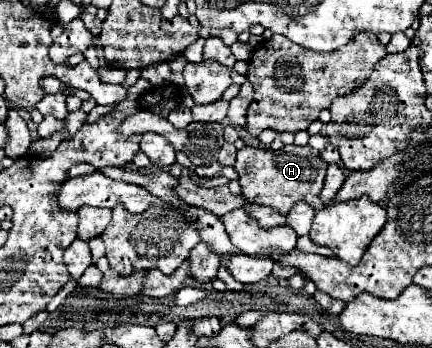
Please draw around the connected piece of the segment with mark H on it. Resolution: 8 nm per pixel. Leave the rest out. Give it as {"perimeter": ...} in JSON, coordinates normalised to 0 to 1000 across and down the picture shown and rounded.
{"perimeter":[[[660,417],[650,434],[627,428],[600,428],[600,422],[563,422],[549,434],[544,491],[553,497],[553,526],[563,543],[563,566],[595,589],[618,589],[646,606],[650,618],[669,618],[674,595],[688,578],[715,583],[729,606],[748,601],[748,578],[738,572],[757,468],[743,457],[743,445],[720,428],[715,417]]]}

